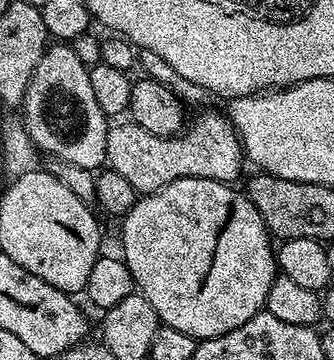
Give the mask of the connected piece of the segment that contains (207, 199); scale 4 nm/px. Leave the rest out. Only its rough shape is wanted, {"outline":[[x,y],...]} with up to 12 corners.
{"outline":[[181,178],[122,217],[121,258],[197,342],[264,311],[257,206]]}

